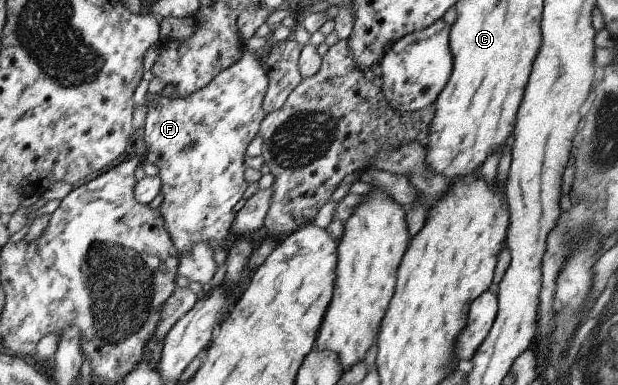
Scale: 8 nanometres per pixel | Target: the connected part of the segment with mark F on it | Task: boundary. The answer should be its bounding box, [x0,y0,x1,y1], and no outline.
[145,51,268,254]

